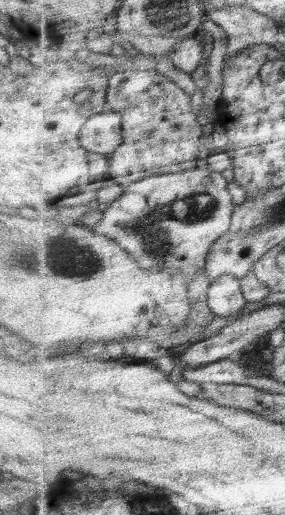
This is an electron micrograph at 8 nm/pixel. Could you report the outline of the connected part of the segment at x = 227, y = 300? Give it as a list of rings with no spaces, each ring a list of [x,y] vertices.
[[[224,276],[208,289],[208,302],[213,315],[238,318],[254,307],[243,290],[243,282],[235,276]]]

